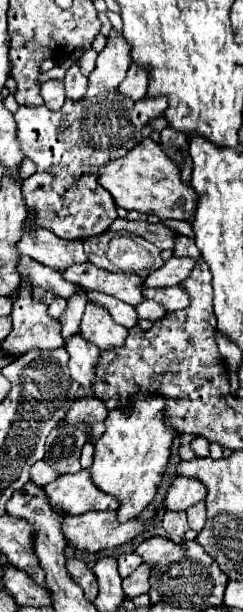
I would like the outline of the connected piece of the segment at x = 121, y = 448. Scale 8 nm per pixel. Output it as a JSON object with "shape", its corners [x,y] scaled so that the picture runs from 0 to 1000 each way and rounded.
{"shape":[[[556,644],[531,667],[457,670],[432,683],[432,709],[391,722],[374,761],[383,788],[407,801],[498,817],[490,853],[572,843],[638,814],[704,745],[704,725],[728,706],[679,690],[679,650],[654,644]]]}

